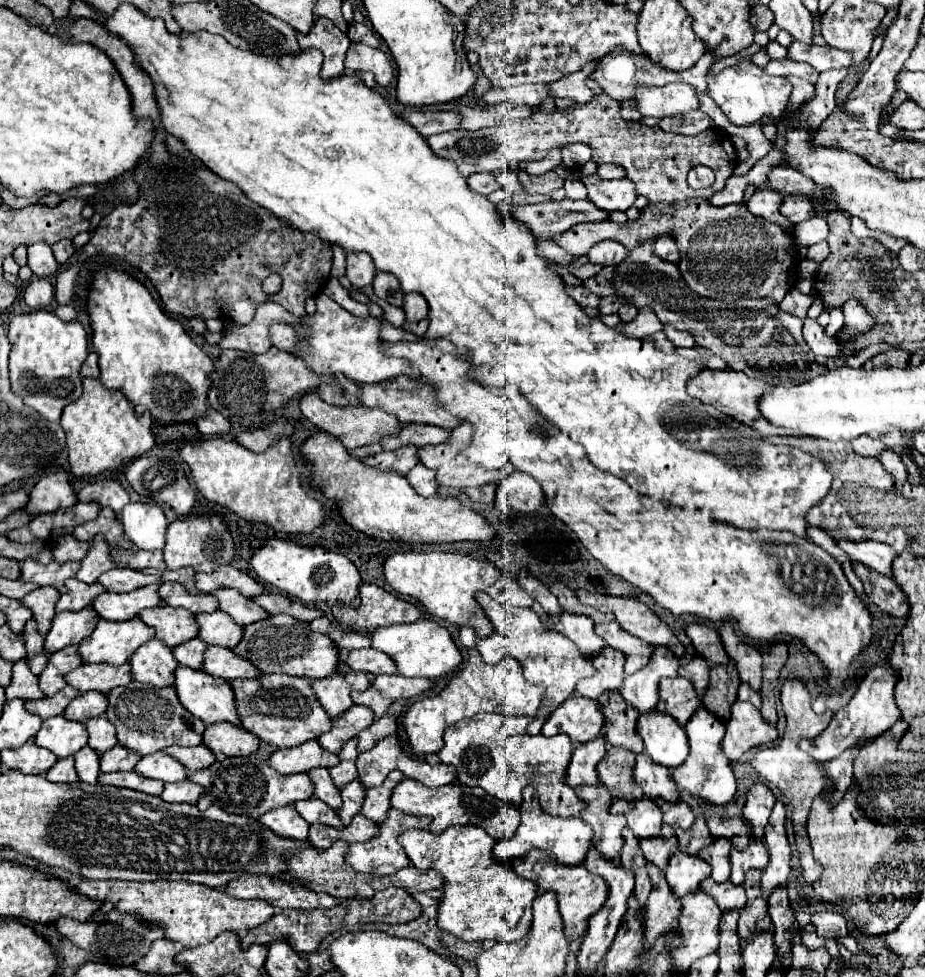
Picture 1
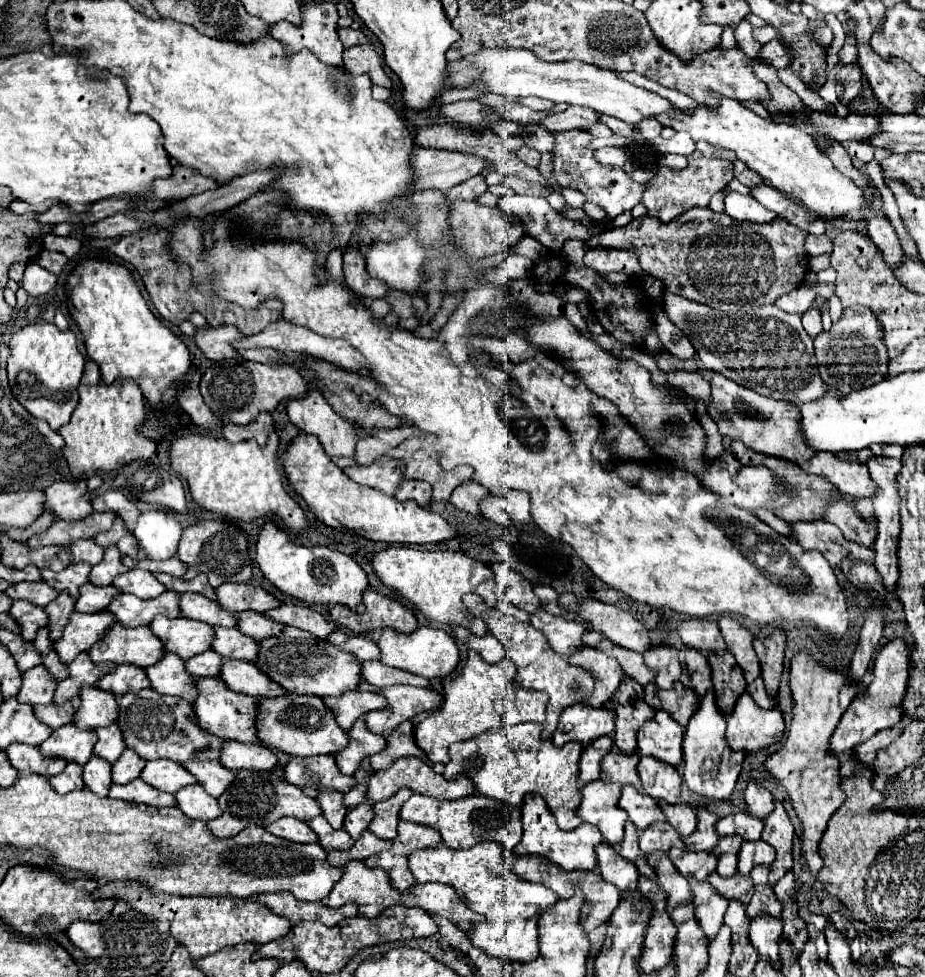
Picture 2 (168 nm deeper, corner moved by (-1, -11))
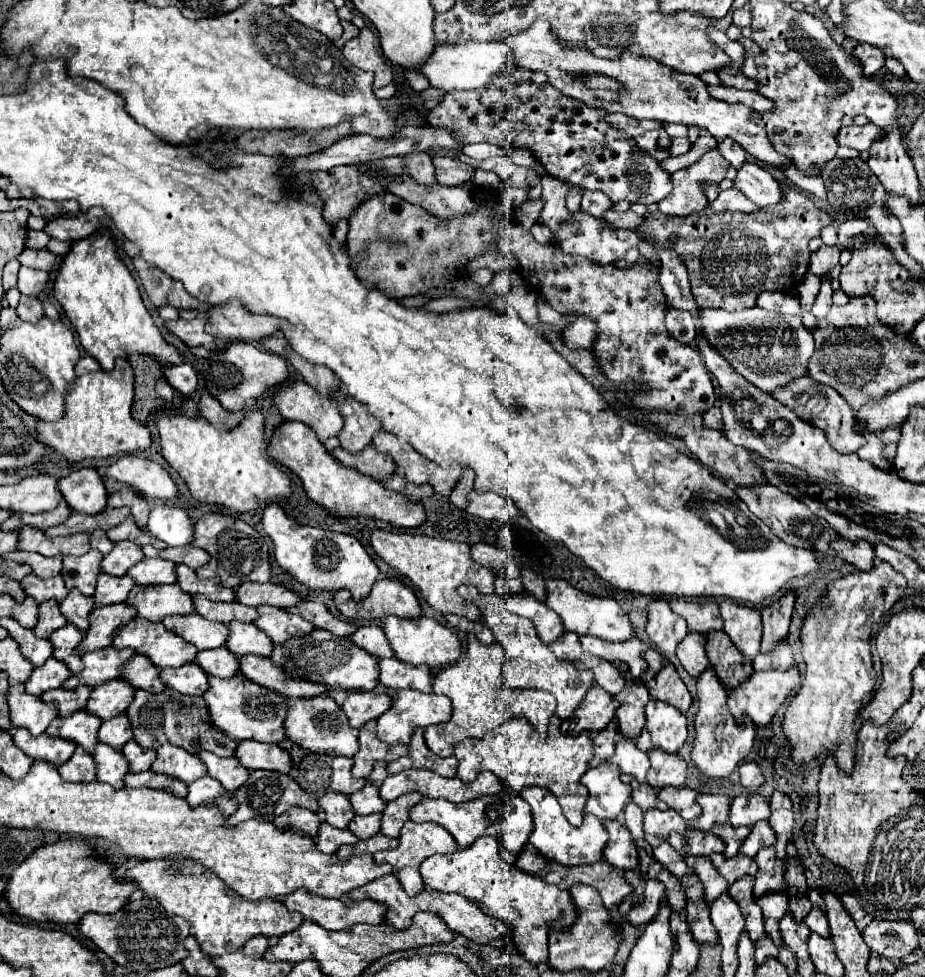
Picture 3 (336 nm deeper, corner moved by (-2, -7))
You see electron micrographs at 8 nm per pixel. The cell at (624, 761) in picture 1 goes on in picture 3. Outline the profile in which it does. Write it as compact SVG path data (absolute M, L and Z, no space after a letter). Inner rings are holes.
M619 737L617 745L615 745L615 755L609 759L609 763L617 765L621 769L621 773L629 773L641 781L645 781L645 775L651 765L647 753L637 749L633 739L625 739L625 737Z

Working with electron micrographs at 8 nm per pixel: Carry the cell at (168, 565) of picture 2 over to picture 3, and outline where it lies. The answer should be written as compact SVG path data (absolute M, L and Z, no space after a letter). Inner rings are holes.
M185 545L185 547L167 547L167 549L161 549L157 553L157 557L163 557L163 559L169 559L173 563L185 563L187 567L191 569L197 569L201 565L205 565L211 555L199 547L193 547L193 545Z

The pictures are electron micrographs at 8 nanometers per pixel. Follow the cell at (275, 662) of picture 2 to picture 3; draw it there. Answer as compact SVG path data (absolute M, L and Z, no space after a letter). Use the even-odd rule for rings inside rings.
M315 629L301 639L289 639L285 645L275 645L271 659L293 677L347 691L371 691L379 683L379 657L363 651L349 637L337 637L331 631Z

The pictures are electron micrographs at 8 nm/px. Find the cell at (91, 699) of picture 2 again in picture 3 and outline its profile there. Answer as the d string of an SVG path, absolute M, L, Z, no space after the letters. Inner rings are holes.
M113 679L91 691L91 697L87 701L87 711L103 721L117 717L127 711L129 703L133 701L133 695L135 687L131 683L127 683L125 679Z

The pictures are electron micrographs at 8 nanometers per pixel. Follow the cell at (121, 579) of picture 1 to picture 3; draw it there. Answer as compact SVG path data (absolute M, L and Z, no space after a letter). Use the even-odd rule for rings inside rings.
M143 559L137 565L133 565L127 575L131 575L135 579L137 585L141 587L151 587L151 585L165 585L165 583L175 583L177 575L175 575L175 563L167 561L167 559Z

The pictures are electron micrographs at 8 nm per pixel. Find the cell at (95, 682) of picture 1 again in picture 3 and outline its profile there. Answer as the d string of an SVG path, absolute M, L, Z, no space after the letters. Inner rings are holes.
M135 655L123 667L121 677L127 679L135 689L145 689L145 691L153 691L153 693L159 693L167 687L159 677L159 667L153 665L151 659L145 655Z

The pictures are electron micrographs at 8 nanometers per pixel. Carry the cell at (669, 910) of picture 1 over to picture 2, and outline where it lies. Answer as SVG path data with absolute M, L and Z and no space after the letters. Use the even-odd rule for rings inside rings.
M662 855L658 859L654 871L656 871L658 885L666 893L668 909L674 909L678 905L686 905L686 903L692 901L692 893L690 893L688 881L676 871L676 867L672 867L672 861L666 855Z

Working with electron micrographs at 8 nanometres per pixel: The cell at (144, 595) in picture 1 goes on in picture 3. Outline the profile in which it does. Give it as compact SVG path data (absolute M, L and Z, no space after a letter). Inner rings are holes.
M137 585L129 597L127 605L137 609L137 617L149 621L161 621L167 615L189 615L195 611L193 597L181 587L175 585L157 585L157 587L141 587Z

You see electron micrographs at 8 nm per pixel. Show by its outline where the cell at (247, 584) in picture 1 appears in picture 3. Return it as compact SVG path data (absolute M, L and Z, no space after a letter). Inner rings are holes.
M245 583L241 587L235 587L233 591L237 595L237 601L247 607L275 605L281 609L289 609L295 607L301 599L297 593L275 583Z

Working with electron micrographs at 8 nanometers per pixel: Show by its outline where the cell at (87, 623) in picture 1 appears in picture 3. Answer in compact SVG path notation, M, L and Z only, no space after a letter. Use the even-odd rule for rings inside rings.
M113 603L105 607L95 607L89 615L91 627L85 635L85 639L79 645L79 653L89 653L95 649L105 649L113 643L115 633L127 625L131 619L135 619L133 607L125 603Z

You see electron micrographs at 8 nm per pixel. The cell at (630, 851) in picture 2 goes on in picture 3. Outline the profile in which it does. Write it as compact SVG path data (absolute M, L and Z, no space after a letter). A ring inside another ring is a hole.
M629 801L625 805L623 821L629 827L629 831L633 835L633 841L637 843L637 847L643 847L645 851L651 851L651 847L645 841L645 833L643 833L643 809L635 801Z

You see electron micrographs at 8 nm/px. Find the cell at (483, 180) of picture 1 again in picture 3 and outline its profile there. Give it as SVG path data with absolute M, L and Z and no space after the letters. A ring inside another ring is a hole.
M433 157L433 165L435 165L437 183L449 185L449 187L455 187L455 185L471 181L473 171L475 171L467 163L461 163L461 161L451 159L451 157Z

